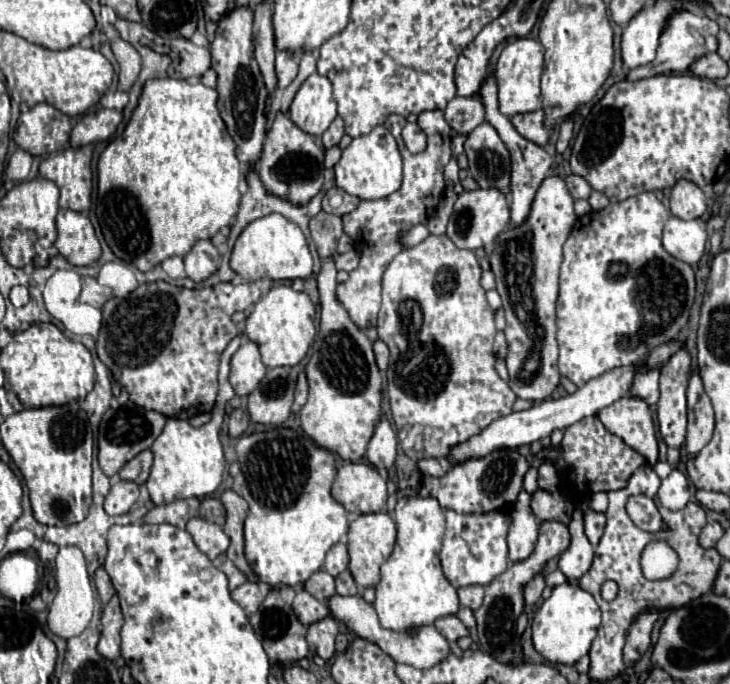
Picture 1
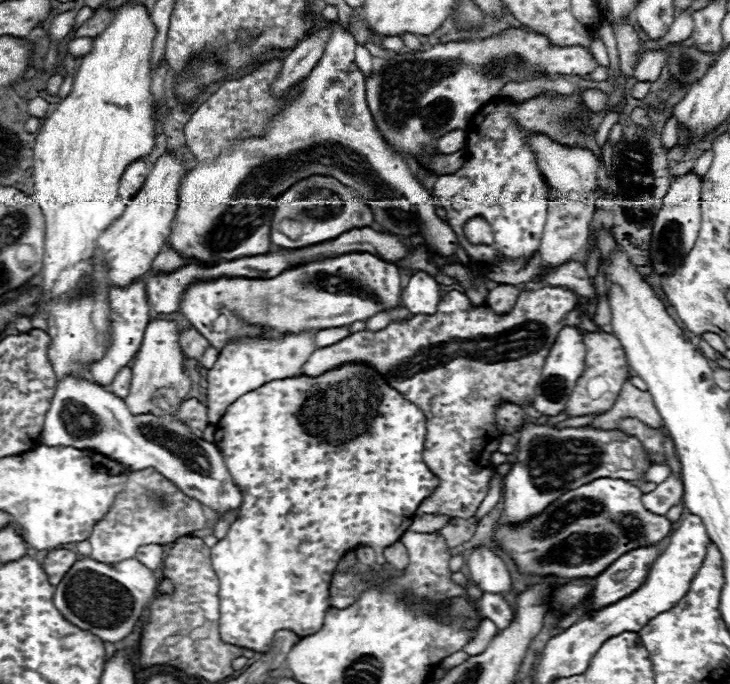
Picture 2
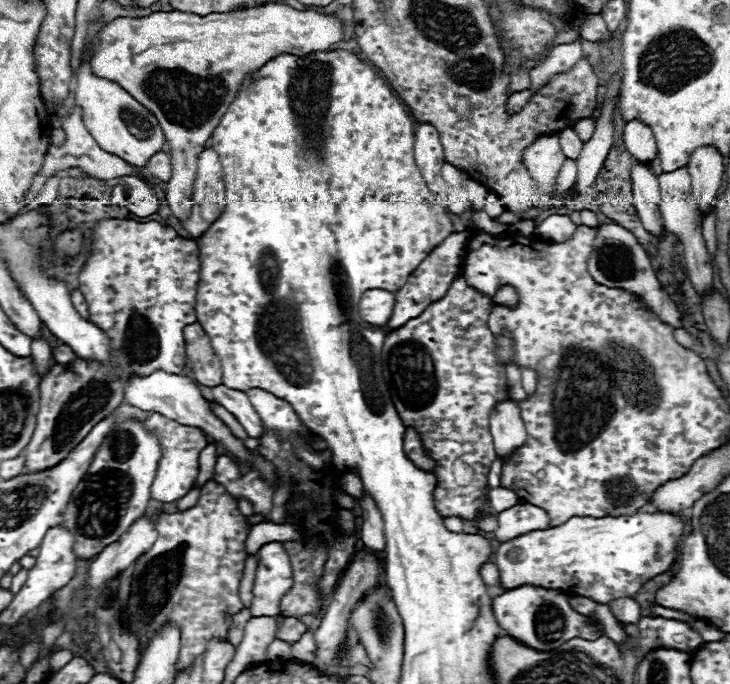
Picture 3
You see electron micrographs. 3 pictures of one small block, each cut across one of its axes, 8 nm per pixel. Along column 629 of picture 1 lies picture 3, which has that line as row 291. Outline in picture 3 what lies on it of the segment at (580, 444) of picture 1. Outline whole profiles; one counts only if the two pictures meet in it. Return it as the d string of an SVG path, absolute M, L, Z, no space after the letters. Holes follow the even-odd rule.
M458 274L446 294L432 302L420 316L408 320L402 328L390 332L382 346L382 374L392 390L394 406L406 426L412 426L422 436L424 450L434 458L436 466L446 474L458 472L460 486L438 486L434 492L436 510L442 516L458 516L464 520L478 520L488 510L486 478L496 458L492 436L488 434L490 412L508 398L506 370L498 362L496 340L488 328L492 300L468 286L464 276Z

